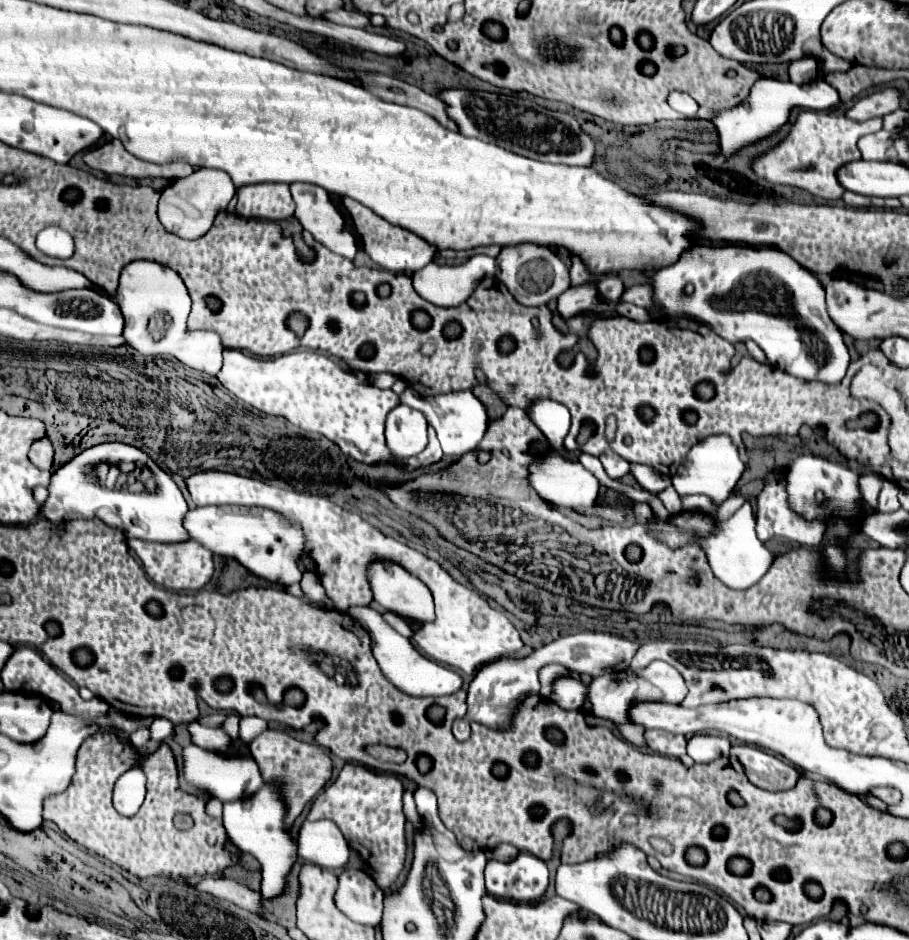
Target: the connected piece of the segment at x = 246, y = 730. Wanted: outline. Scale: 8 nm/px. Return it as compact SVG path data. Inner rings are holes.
M255 716L241 717L239 722L239 739L242 746L268 729L268 722Z

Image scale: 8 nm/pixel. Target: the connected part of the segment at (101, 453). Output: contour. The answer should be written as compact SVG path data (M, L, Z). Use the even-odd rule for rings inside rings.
M110 442L110 444L98 444L92 446L78 456L74 456L70 462L60 466L50 480L48 486L48 498L40 506L38 516L46 518L52 526L64 526L72 520L90 520L98 518L112 528L118 528L128 536L128 538L138 538L138 540L148 540L148 542L184 542L188 540L188 534L182 526L182 518L188 512L186 500L176 486L176 482L152 462L142 450L120 444L120 442ZM98 462L138 462L144 466L144 490L142 492L130 492L130 490L108 490L102 488L96 480L94 466Z

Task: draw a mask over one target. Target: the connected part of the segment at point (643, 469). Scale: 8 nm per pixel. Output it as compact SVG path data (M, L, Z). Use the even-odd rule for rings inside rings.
M630 464L630 472L632 472L632 476L638 480L638 484L640 484L644 490L652 492L652 494L662 492L662 490L666 490L666 488L672 484L668 476L660 476L654 468L648 468L648 466L644 466L644 464Z

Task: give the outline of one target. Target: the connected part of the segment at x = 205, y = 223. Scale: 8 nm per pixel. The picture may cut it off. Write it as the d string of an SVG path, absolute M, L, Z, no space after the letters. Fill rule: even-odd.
M198 168L190 176L176 178L170 186L162 190L158 202L158 218L167 230L186 239L196 239L210 230L216 214L228 208L234 194L236 186L224 170Z

